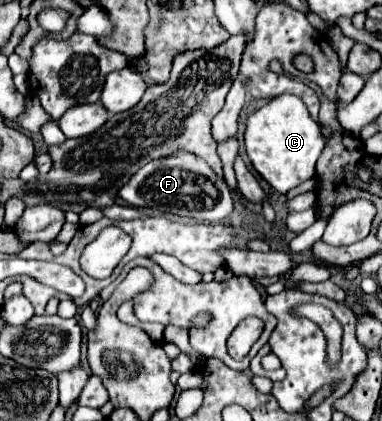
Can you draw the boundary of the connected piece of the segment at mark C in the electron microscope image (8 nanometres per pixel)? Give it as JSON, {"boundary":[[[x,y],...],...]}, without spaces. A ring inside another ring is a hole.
{"boundary":[[[280,95],[254,111],[246,121],[244,133],[246,153],[260,177],[278,193],[288,193],[316,173],[316,161],[324,149],[324,139],[318,125],[310,117],[306,105],[296,95]]]}

